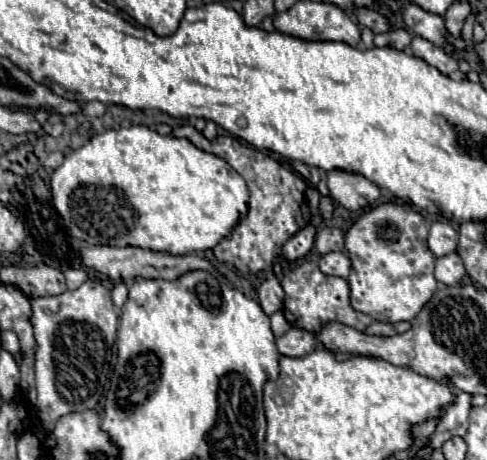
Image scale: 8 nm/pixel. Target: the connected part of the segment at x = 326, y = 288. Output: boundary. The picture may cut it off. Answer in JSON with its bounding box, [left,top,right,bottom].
[282,261,372,333]

